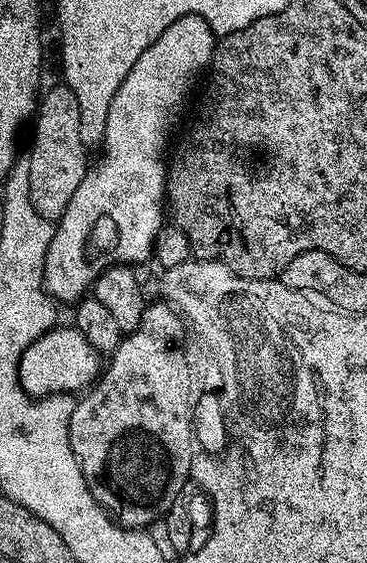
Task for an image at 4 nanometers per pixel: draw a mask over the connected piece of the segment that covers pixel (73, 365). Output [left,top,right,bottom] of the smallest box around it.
[17,324,103,396]

